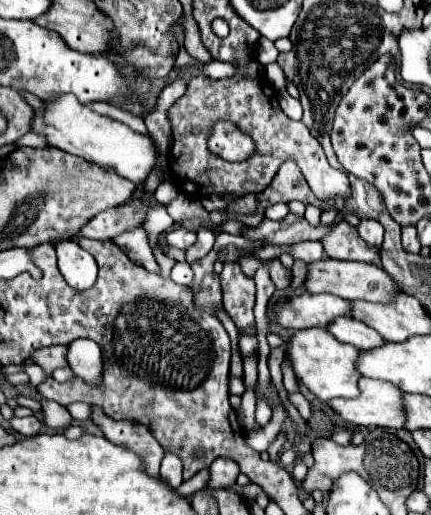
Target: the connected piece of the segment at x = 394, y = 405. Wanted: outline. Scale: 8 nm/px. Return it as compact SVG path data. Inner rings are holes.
M367 379L359 381L361 395L355 399L331 399L329 407L345 421L361 427L381 427L381 429L403 429L405 427L405 405L403 405L403 391L393 383Z

